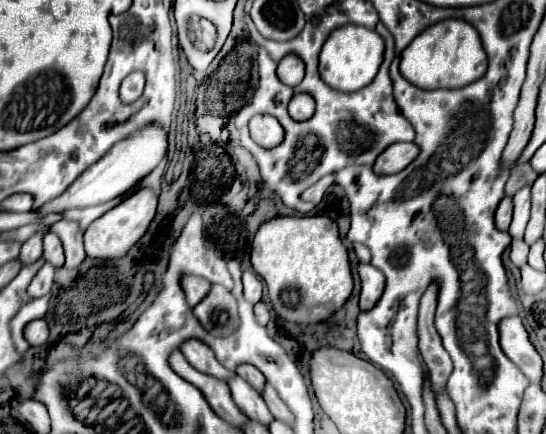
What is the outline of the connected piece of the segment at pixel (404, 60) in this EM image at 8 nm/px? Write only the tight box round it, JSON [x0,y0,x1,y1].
[401,19,487,89]

